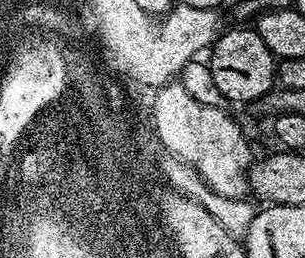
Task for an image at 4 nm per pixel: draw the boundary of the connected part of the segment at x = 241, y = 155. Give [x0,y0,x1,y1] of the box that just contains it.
[151,81,255,198]

